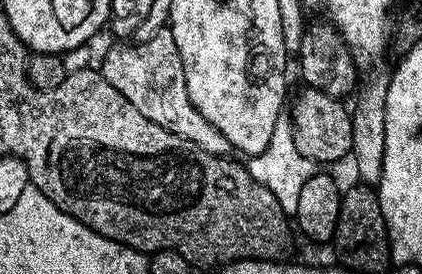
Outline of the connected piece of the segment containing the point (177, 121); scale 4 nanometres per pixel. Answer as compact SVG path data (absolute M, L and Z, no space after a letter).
M161 30L148 41L119 44L122 44L119 48L107 50L100 65L102 77L116 86L116 90L120 90L120 94L124 94L144 118L156 122L156 126L164 126L164 130L192 142L208 154L226 156L231 151L228 138L224 138L224 134L220 134L220 130L216 130L216 126L212 126L212 122L208 122L188 98L180 50L176 50L176 38L172 38L170 31Z

